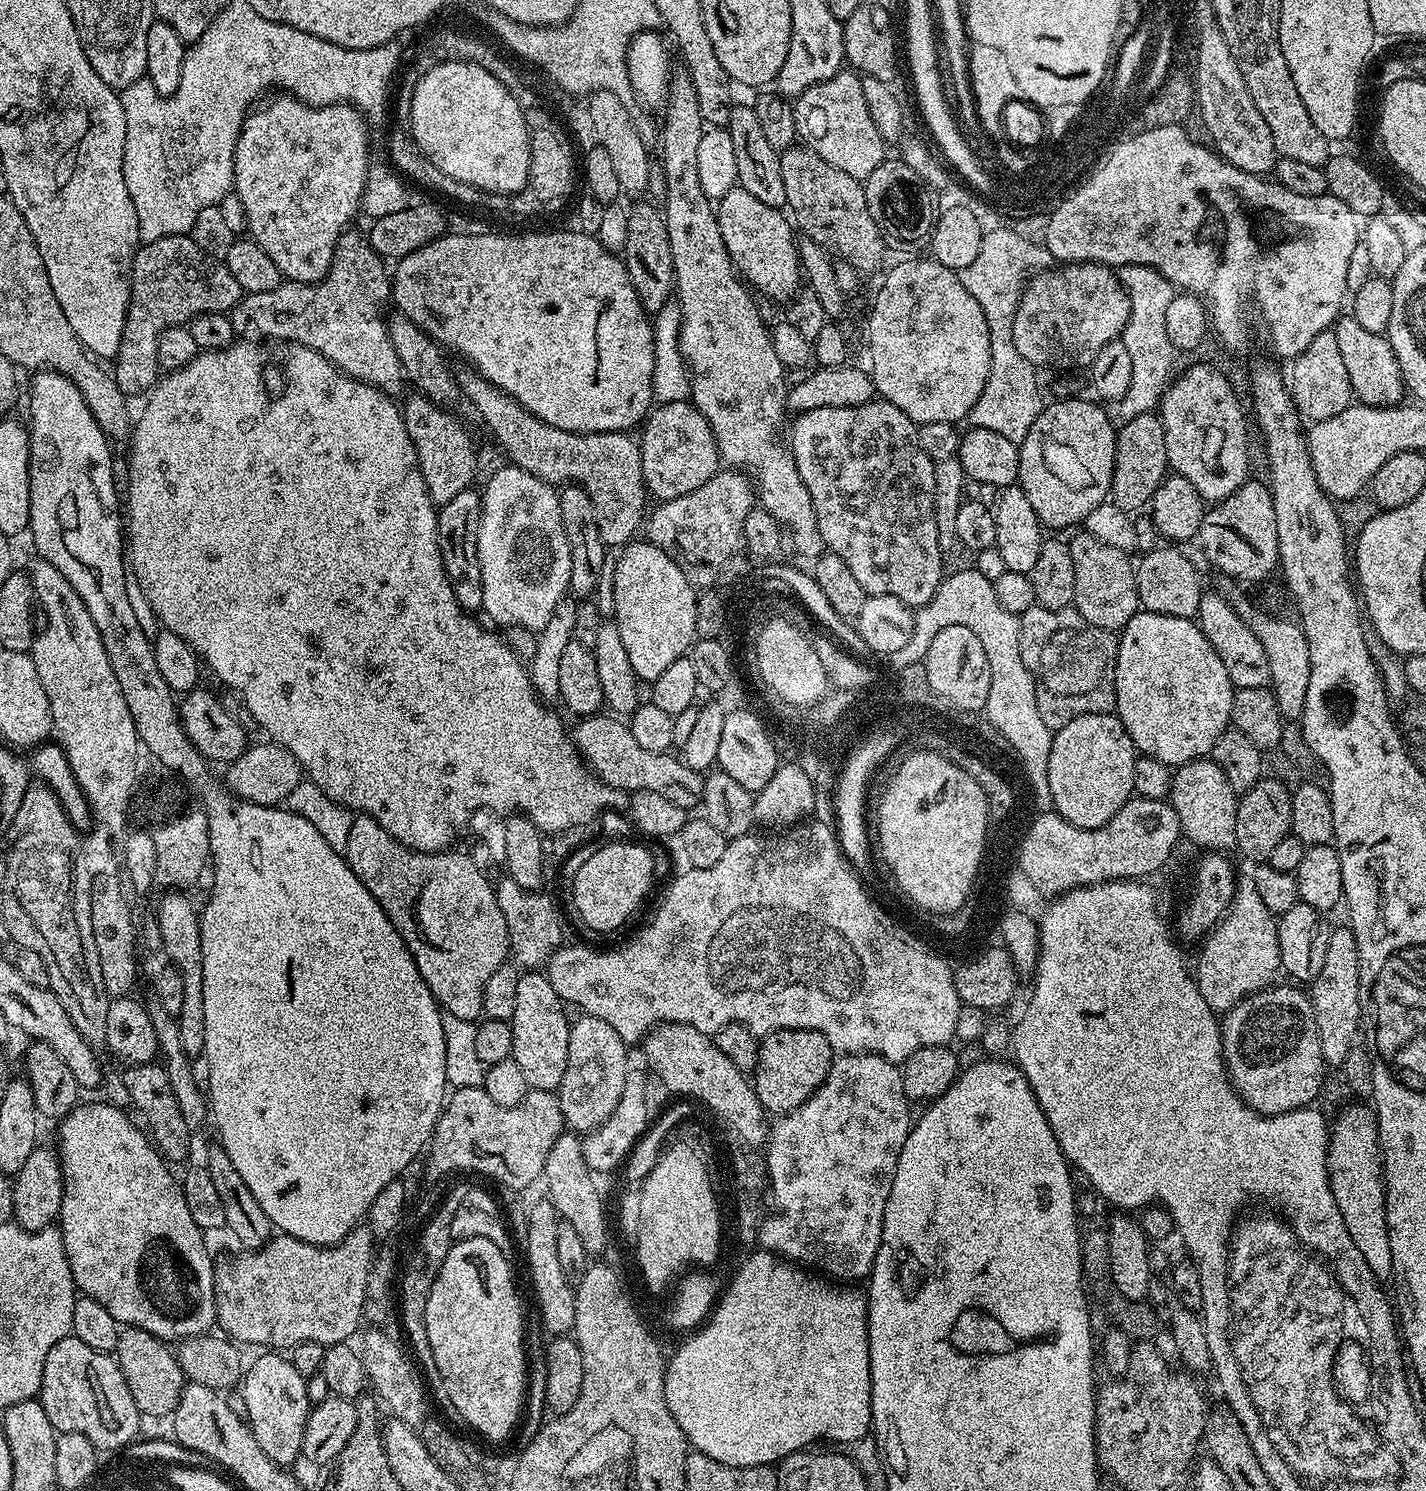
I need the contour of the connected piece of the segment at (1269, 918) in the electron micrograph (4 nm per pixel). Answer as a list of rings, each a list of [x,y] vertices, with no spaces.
[[[1244,874],[1236,881],[1236,896],[1223,918],[1203,941],[1204,949],[1200,952],[1196,964],[1194,960],[1194,979],[1198,990],[1202,990],[1202,998],[1206,998],[1206,1006],[1217,1014],[1229,1012],[1235,1004],[1241,1004],[1247,996],[1263,992],[1265,988],[1277,983],[1276,975],[1281,975],[1280,947],[1278,946],[1278,920],[1270,910],[1266,910],[1262,897],[1258,895],[1258,886],[1254,886],[1251,874]]]

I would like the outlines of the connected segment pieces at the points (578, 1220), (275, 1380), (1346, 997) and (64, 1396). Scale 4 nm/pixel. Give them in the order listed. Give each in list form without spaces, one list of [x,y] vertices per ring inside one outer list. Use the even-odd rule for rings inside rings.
[[[571,1130],[561,1132],[554,1146],[550,1146],[550,1154],[546,1154],[542,1184],[548,1187],[546,1196],[556,1207],[557,1216],[563,1223],[574,1226],[578,1238],[582,1238],[582,1246],[586,1246],[592,1258],[599,1257],[596,1255],[608,1244],[608,1216],[595,1179],[592,1169],[586,1166],[581,1137]]]
[[[268,1350],[265,1356],[257,1358],[253,1364],[247,1365],[239,1385],[238,1393],[244,1399],[243,1415],[252,1429],[258,1446],[262,1446],[262,1454],[275,1464],[292,1466],[302,1456],[302,1438],[306,1434],[306,1422],[310,1411],[307,1398],[307,1382],[298,1370],[294,1370],[291,1359],[287,1355]]]
[[[1343,927],[1331,929],[1330,942],[1326,946],[1326,959],[1322,962],[1322,970],[1318,970],[1318,978],[1310,984],[1314,1022],[1318,1022],[1322,1058],[1328,1066],[1332,1064],[1343,1066],[1352,1048],[1357,1047],[1358,1037],[1362,1032],[1358,942],[1354,938],[1351,927]]]
[[[74,1335],[62,1338],[46,1354],[38,1399],[57,1433],[86,1434],[99,1450],[124,1450],[137,1439],[142,1414],[130,1395],[130,1386],[126,1386],[119,1364],[109,1353],[86,1346],[86,1342]]]

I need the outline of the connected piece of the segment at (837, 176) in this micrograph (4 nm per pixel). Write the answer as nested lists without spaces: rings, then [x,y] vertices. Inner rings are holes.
[[[793,146],[780,153],[780,165],[782,182],[786,186],[786,208],[795,227],[833,257],[850,262],[850,266],[857,268],[861,274],[874,271],[883,262],[886,247],[883,236],[867,209],[865,185],[850,178],[850,174],[830,166],[826,158],[818,158],[818,154],[814,154],[807,146]]]

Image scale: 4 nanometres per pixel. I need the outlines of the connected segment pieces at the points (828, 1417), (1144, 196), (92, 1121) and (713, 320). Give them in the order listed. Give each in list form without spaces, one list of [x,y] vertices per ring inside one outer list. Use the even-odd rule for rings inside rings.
[[[752,1256],[752,1260],[744,1264],[744,1272],[736,1276],[736,1284],[732,1284],[732,1292],[728,1292],[728,1300],[724,1300],[724,1308],[720,1308],[720,1316],[716,1316],[716,1320],[706,1320],[703,1326],[696,1328],[687,1337],[689,1340],[673,1356],[671,1354],[664,1369],[666,1406],[670,1406],[674,1422],[682,1426],[682,1434],[688,1439],[689,1445],[695,1451],[706,1454],[706,1458],[714,1458],[714,1462],[745,1468],[759,1464],[775,1465],[785,1456],[791,1456],[793,1452],[815,1445],[812,1444],[815,1440],[833,1440],[836,1444],[851,1446],[856,1441],[865,1439],[872,1426],[868,1298],[861,1289],[859,1292],[856,1288],[859,1287],[829,1282],[792,1262],[776,1264],[773,1256]]]
[[[1175,126],[1162,128],[1156,132],[1150,132],[1141,136],[1132,143],[1125,144],[1112,160],[1104,168],[1093,176],[1089,184],[1081,187],[1080,193],[1066,201],[1061,202],[1058,210],[1051,212],[1047,217],[1048,225],[1044,228],[1042,243],[1050,250],[1053,261],[1064,264],[1107,264],[1119,266],[1121,264],[1141,264],[1157,268],[1166,279],[1175,284],[1177,289],[1185,292],[1193,292],[1204,303],[1204,309],[1208,311],[1211,331],[1232,352],[1240,352],[1248,344],[1252,336],[1252,328],[1248,325],[1248,312],[1256,311],[1264,328],[1268,331],[1268,340],[1272,348],[1280,356],[1295,358],[1318,338],[1318,334],[1329,331],[1335,325],[1342,309],[1345,307],[1346,297],[1349,295],[1346,282],[1346,270],[1350,270],[1350,254],[1354,254],[1354,246],[1362,242],[1362,220],[1342,202],[1333,196],[1319,196],[1318,198],[1306,198],[1303,194],[1290,194],[1286,190],[1268,178],[1261,178],[1251,172],[1243,172],[1238,166],[1229,164],[1219,152],[1213,150],[1207,143],[1199,144],[1188,137],[1187,127]]]
[[[107,1102],[99,1103],[81,1103],[58,1124],[58,1128],[60,1128],[58,1154],[60,1168],[64,1173],[64,1197],[61,1202],[58,1227],[64,1239],[66,1258],[70,1262],[70,1270],[76,1287],[83,1295],[94,1298],[94,1302],[102,1302],[102,1306],[106,1306],[110,1318],[114,1318],[120,1325],[141,1328],[152,1336],[160,1337],[165,1342],[179,1342],[188,1340],[192,1336],[211,1333],[217,1327],[216,1269],[214,1259],[212,1260],[207,1246],[204,1245],[205,1233],[196,1225],[194,1218],[190,1218],[190,1210],[186,1207],[186,1198],[181,1181],[177,1177],[176,1180],[172,1177],[172,1172],[168,1169],[171,1167],[166,1163],[164,1157],[156,1151],[156,1145],[146,1135],[145,1129],[139,1123],[136,1125],[127,1116],[129,1113],[125,1109],[116,1108]]]
[[[680,70],[673,75],[668,84],[668,99],[663,105],[663,112],[664,124],[662,120],[662,127],[658,132],[658,168],[664,182],[662,215],[666,222],[666,234],[670,234],[670,254],[676,275],[674,300],[680,310],[680,353],[688,367],[692,385],[691,403],[696,405],[706,422],[710,422],[710,430],[716,439],[721,461],[750,477],[759,507],[774,514],[781,529],[786,530],[790,537],[790,544],[792,540],[793,546],[808,562],[815,561],[826,549],[822,534],[818,534],[814,502],[810,502],[810,490],[806,490],[806,485],[798,474],[791,451],[785,445],[783,448],[779,444],[780,423],[783,422],[784,412],[786,413],[788,408],[790,384],[786,379],[786,369],[774,354],[772,334],[769,325],[764,325],[764,320],[760,317],[760,308],[756,305],[757,297],[749,291],[745,281],[732,265],[726,242],[722,242],[722,230],[718,230],[713,201],[709,200],[706,190],[702,190],[702,181],[698,178],[698,142],[702,142],[706,123],[699,113],[694,82],[686,71]]]

